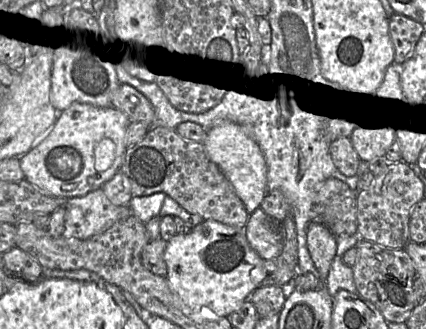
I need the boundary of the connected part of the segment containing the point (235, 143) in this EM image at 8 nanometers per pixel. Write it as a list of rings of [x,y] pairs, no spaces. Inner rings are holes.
[[[224,122],[207,130],[203,144],[210,159],[232,184],[247,213],[253,213],[267,193],[267,164],[257,142],[237,123]]]

